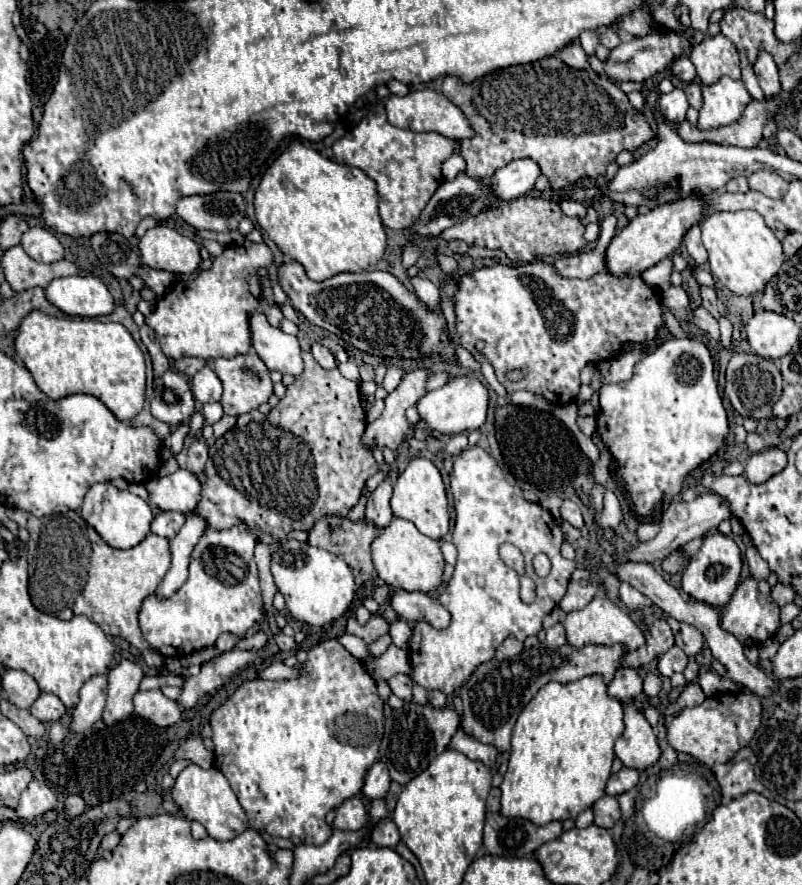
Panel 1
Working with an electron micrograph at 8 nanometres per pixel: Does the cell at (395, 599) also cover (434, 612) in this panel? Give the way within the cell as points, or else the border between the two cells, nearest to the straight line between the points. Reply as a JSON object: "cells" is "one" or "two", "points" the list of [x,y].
{"cells":"one","points":[[416,596]]}

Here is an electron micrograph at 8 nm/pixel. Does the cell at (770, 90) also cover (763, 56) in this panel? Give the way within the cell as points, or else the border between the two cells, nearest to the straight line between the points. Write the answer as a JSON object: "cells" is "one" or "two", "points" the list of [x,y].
{"cells":"one","points":[[770,73]]}

